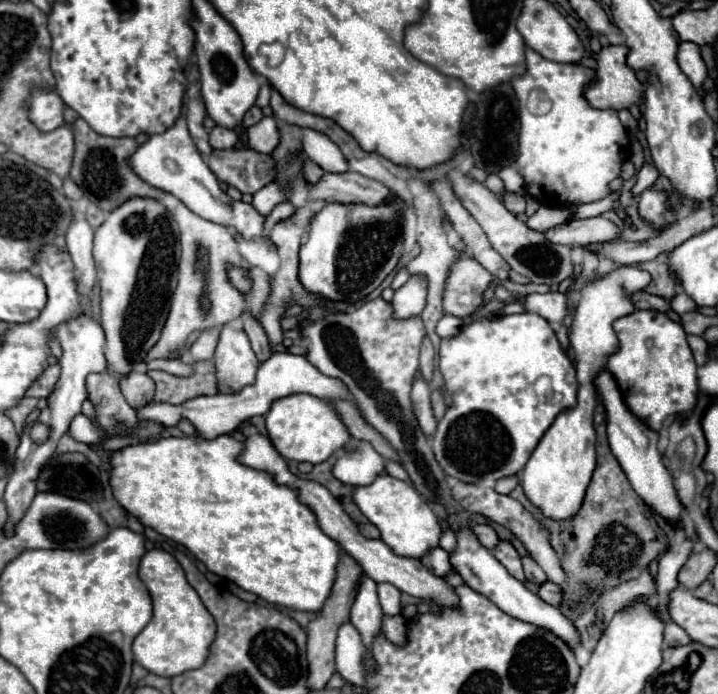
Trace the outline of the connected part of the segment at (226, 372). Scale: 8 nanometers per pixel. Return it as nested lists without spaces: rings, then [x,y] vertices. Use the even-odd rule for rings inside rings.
[[[223,325],[215,351],[215,367],[219,393],[239,393],[245,385],[255,381],[259,361],[243,331]]]

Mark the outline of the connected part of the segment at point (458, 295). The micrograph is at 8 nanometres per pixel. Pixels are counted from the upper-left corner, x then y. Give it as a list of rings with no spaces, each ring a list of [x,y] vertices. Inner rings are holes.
[[[463,253],[453,265],[443,293],[443,311],[455,317],[473,315],[483,305],[483,293],[493,283],[493,275],[471,255]]]

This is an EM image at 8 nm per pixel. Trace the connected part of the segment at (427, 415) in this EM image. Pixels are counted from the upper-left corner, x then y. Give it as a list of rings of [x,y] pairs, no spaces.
[[[417,379],[413,383],[413,391],[411,391],[411,403],[413,403],[413,413],[423,429],[423,433],[429,437],[433,435],[433,431],[437,429],[437,419],[433,417],[433,409],[431,409],[431,389],[423,379]]]

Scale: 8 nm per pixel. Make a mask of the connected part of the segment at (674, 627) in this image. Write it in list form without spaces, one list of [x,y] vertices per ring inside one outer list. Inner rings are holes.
[[[667,623],[667,627],[665,627],[665,645],[667,647],[679,647],[679,645],[687,645],[687,643],[691,643],[691,639],[685,633],[685,629],[681,629],[677,623]]]

